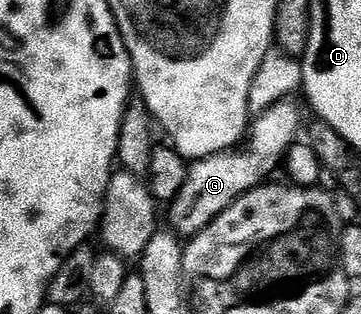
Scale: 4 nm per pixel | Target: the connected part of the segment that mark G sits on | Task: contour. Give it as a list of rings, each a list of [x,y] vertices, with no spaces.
[[[283,99],[263,115],[255,116],[251,120],[243,149],[223,151],[195,160],[189,166],[188,180],[186,185],[182,185],[182,193],[178,193],[178,197],[167,208],[167,226],[181,237],[191,237],[206,229],[206,225],[210,225],[210,221],[230,209],[234,201],[241,199],[248,191],[267,184],[275,176],[272,174],[275,173],[276,166],[285,162],[288,151],[297,142],[296,134],[299,131],[301,134],[300,107],[292,99]]]

